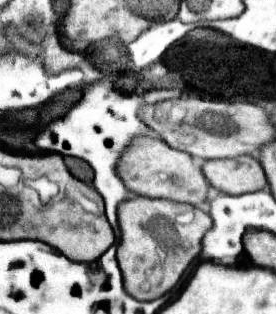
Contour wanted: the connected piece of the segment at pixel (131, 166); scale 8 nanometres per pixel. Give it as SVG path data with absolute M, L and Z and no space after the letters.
M135 137L135 141L131 143L131 149L127 149L127 153L123 153L123 161L119 161L119 175L123 175L125 185L137 195L171 199L171 201L189 203L195 207L197 205L203 207L207 203L207 193L211 189L211 185L203 177L201 165L197 171L197 163L189 153L171 149L159 137Z

